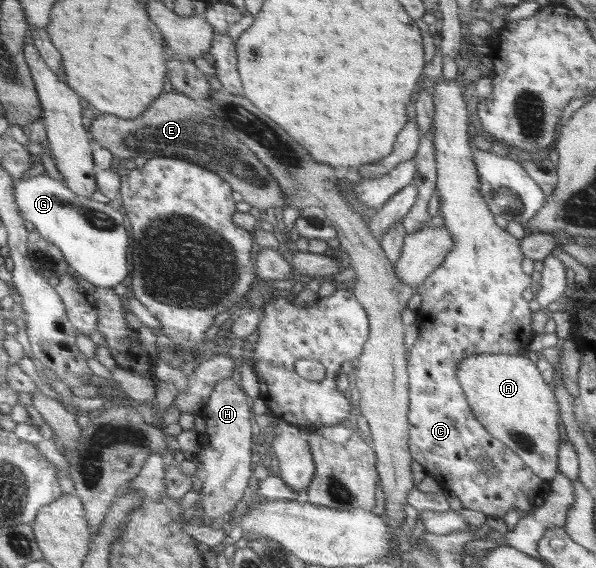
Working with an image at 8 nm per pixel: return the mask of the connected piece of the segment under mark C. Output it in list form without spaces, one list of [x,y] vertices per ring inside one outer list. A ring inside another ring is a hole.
[[[439,78],[436,81],[436,86],[434,86],[434,98],[432,98],[432,103],[434,103],[434,149],[436,149],[436,172],[437,181],[435,184],[435,190],[440,196],[440,206],[439,213],[440,216],[444,218],[446,229],[450,230],[450,233],[456,239],[456,246],[452,248],[452,251],[445,256],[442,264],[425,280],[424,283],[420,283],[415,286],[417,292],[422,296],[420,309],[416,311],[415,322],[417,323],[419,335],[417,340],[414,341],[412,346],[412,351],[410,352],[409,364],[409,448],[412,450],[413,460],[419,462],[423,467],[428,476],[432,477],[440,486],[440,490],[444,494],[452,492],[458,496],[458,500],[462,503],[463,508],[468,508],[468,510],[478,510],[486,516],[498,516],[498,518],[504,518],[509,514],[509,511],[513,508],[521,510],[523,516],[528,516],[533,510],[540,508],[544,504],[546,497],[551,488],[551,481],[542,479],[533,472],[533,469],[529,467],[519,457],[515,452],[512,452],[501,440],[494,437],[474,416],[473,409],[470,408],[468,398],[465,396],[465,391],[461,387],[461,381],[457,377],[457,369],[460,367],[462,361],[465,360],[467,356],[474,356],[475,354],[519,354],[518,352],[523,352],[528,350],[525,346],[528,346],[534,338],[534,330],[532,330],[532,310],[530,310],[530,304],[522,298],[522,292],[528,290],[532,286],[532,278],[526,276],[520,268],[522,260],[524,260],[524,253],[521,251],[521,244],[514,238],[514,235],[504,232],[500,226],[494,224],[494,216],[490,214],[486,202],[484,202],[485,197],[481,195],[480,190],[480,180],[478,178],[477,164],[474,161],[474,156],[470,152],[470,144],[468,144],[468,128],[466,128],[466,104],[460,96],[460,90],[458,90],[458,84],[456,81],[445,81]],[[479,456],[487,456],[489,460],[493,461],[493,470],[483,471],[481,464],[478,464]]]

